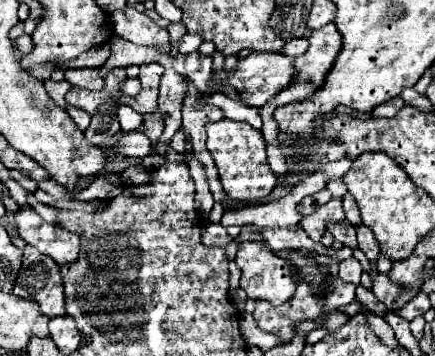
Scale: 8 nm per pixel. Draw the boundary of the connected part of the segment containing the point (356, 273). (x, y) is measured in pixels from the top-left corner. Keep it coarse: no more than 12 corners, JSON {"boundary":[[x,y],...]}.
{"boundary":[[355,257],[339,265],[341,281],[359,285],[361,265]]}

